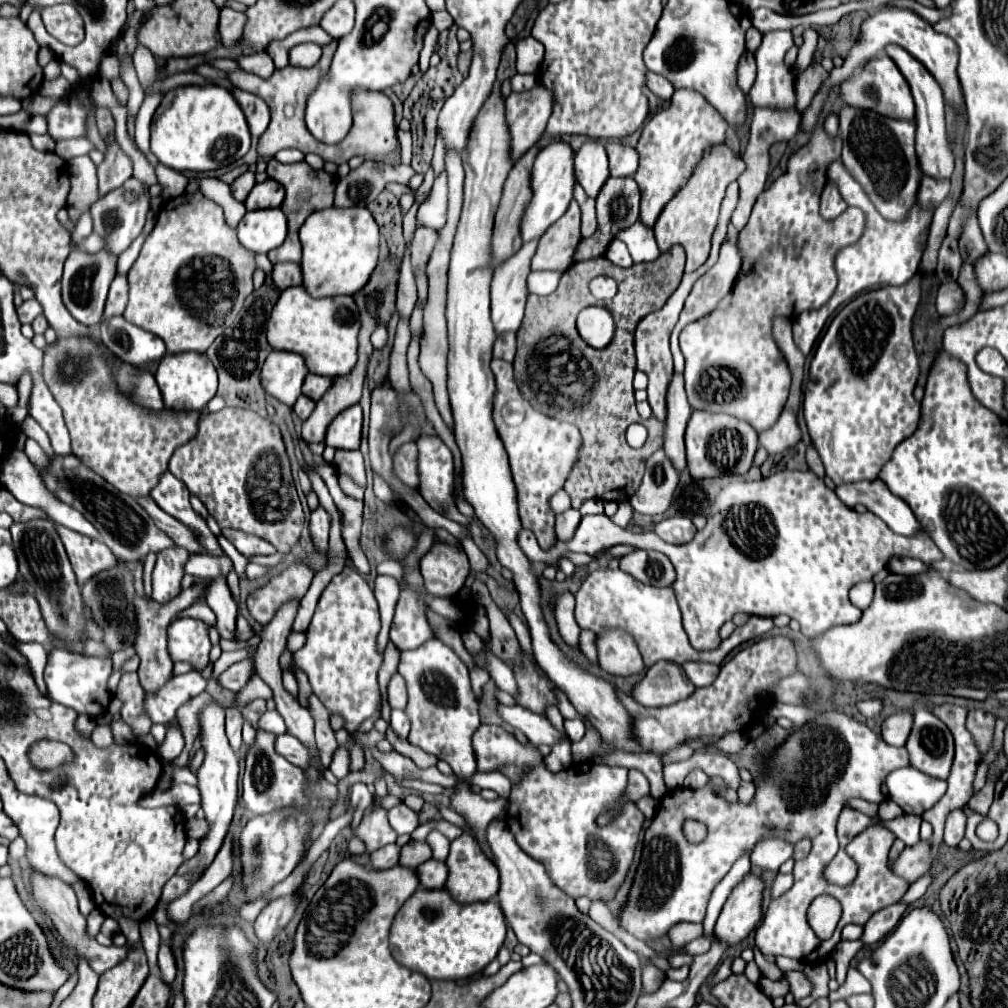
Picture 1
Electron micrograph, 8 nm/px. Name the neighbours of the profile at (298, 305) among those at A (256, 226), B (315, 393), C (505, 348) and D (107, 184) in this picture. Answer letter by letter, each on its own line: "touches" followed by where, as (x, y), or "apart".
A: apart
B: touches (321, 374)
C: apart
D: apart

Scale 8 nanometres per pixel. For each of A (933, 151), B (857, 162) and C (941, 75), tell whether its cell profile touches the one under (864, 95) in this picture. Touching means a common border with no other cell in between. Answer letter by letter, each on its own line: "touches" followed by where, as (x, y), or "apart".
A: touches (906, 82)
B: touches (878, 112)
C: touches (859, 68)

